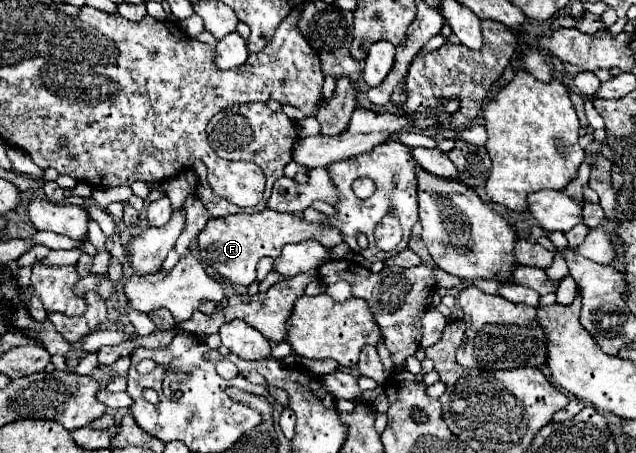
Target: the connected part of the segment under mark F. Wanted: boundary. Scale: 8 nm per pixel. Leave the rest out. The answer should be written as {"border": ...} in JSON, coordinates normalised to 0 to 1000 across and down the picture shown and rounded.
{"border":[[[425,459],[403,468],[403,472],[365,472],[352,481],[330,481],[321,508],[311,517],[311,556],[314,556],[314,578],[346,605],[349,614],[368,623],[368,627],[396,627],[403,618],[403,587],[409,570],[428,565],[437,570],[443,547],[459,534],[475,534],[494,525],[506,534],[516,552],[528,539],[538,534],[541,517],[531,503],[516,503],[516,499],[497,499],[478,490],[465,472],[443,472],[431,468]]]}

